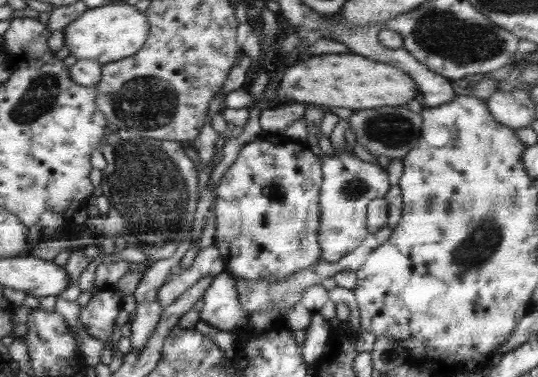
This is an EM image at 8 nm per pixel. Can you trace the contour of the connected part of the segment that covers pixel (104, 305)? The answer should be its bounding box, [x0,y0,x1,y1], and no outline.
[79,289,121,346]

